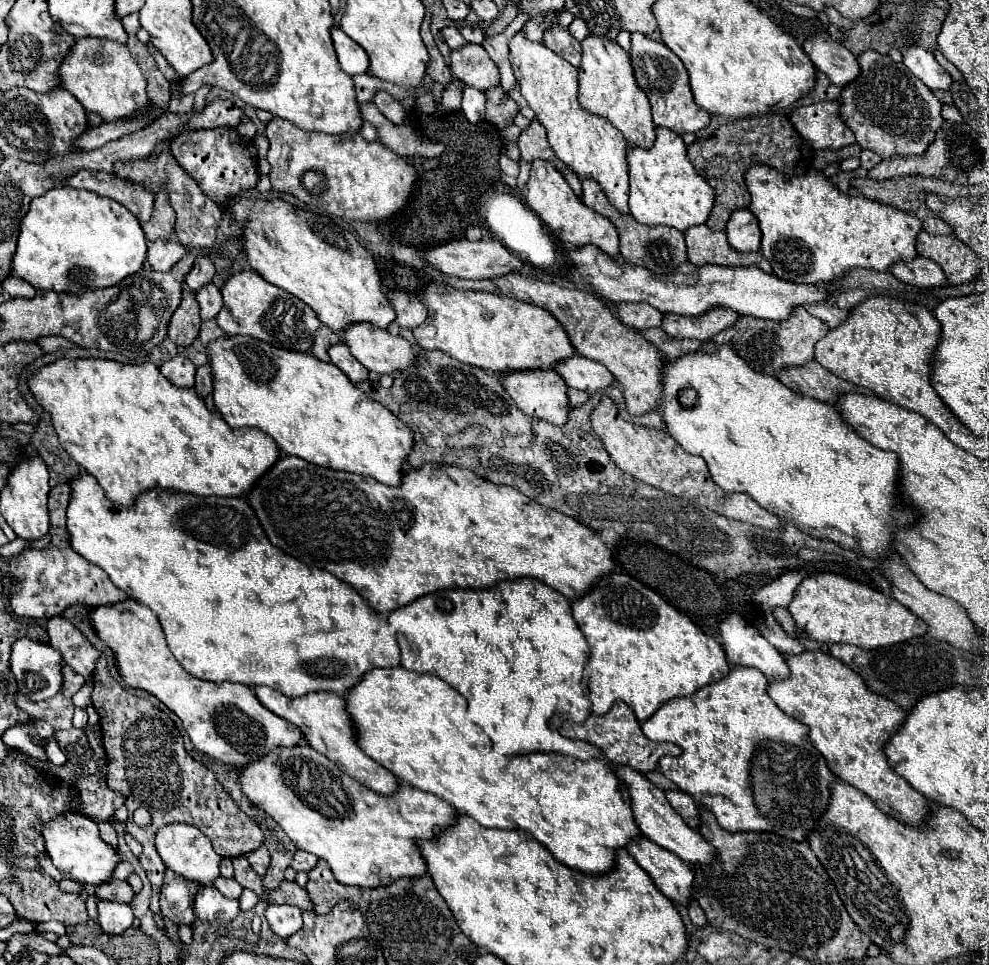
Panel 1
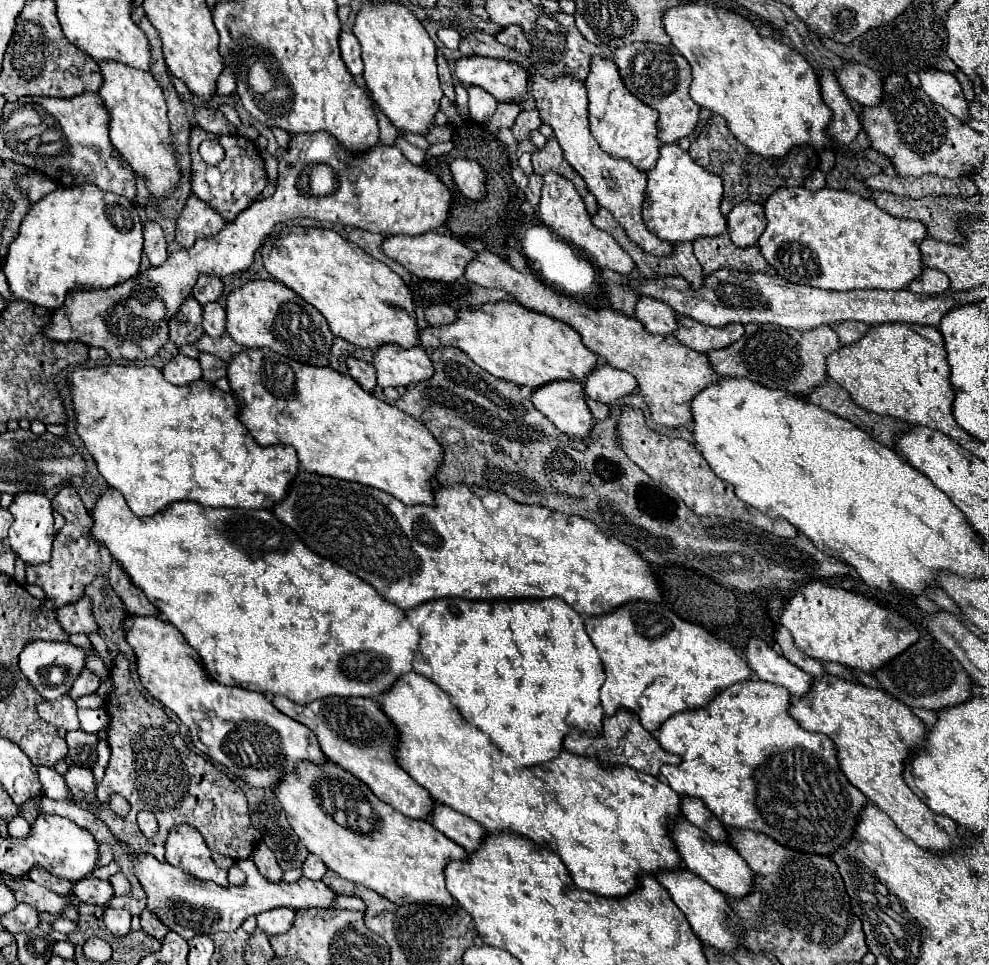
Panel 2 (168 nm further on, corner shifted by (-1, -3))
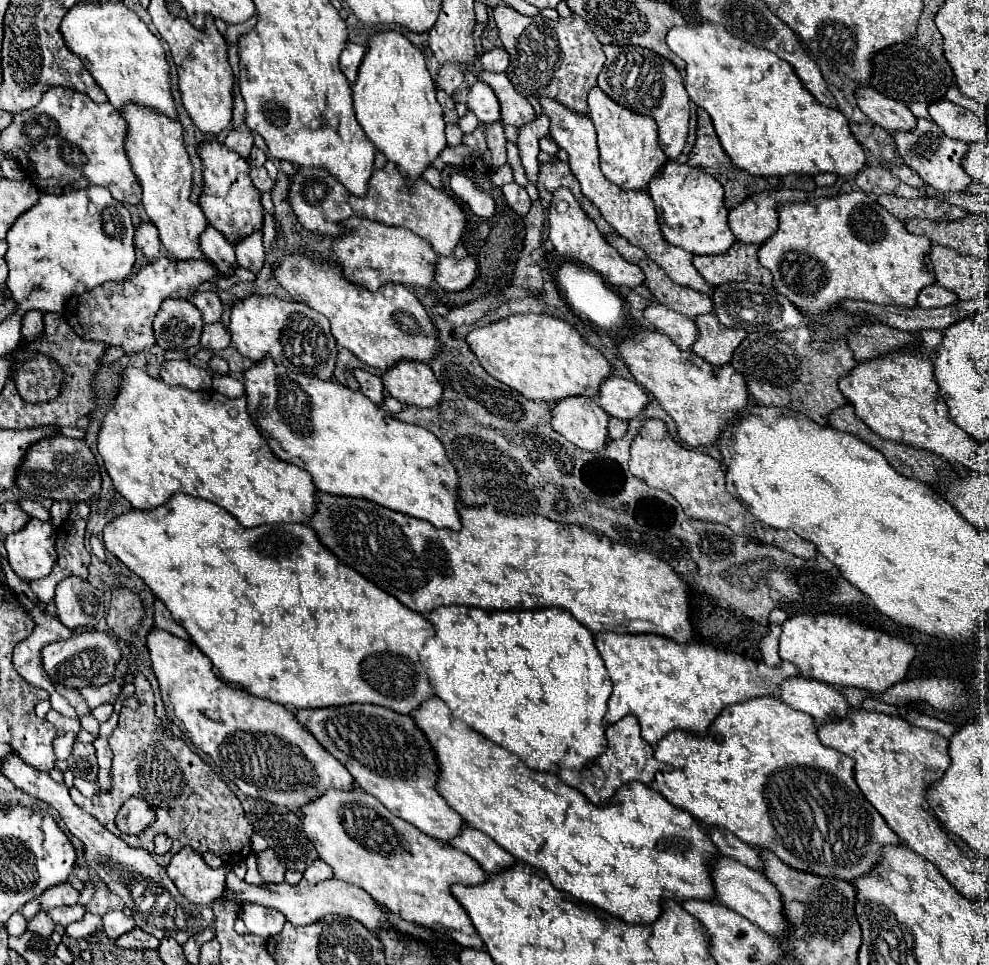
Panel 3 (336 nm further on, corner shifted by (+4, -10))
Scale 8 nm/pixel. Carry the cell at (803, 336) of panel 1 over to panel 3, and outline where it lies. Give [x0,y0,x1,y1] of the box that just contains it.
[732,327,858,425]

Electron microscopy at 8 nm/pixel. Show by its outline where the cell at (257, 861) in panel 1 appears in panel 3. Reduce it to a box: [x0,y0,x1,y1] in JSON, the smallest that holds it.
[256,849,286,883]

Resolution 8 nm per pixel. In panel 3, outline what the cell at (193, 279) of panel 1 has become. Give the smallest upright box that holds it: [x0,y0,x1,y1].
[192,291,222,323]

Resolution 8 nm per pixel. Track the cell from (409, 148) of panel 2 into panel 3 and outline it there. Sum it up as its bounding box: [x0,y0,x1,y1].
[422,167,442,189]

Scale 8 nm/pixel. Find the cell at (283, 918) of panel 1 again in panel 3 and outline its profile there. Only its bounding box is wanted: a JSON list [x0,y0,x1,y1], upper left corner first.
[240,903,286,939]

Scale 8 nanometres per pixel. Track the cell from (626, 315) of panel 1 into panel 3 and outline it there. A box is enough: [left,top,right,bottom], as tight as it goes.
[644,303,698,351]

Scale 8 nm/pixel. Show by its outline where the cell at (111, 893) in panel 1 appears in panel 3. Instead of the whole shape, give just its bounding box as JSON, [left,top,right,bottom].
[40,883,78,911]

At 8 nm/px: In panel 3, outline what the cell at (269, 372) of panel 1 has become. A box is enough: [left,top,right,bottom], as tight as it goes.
[244,359,462,529]

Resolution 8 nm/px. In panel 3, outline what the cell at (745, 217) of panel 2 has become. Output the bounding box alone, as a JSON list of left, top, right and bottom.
[728,189,806,245]

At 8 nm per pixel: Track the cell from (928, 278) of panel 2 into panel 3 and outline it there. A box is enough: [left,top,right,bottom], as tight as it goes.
[918,283,958,309]

